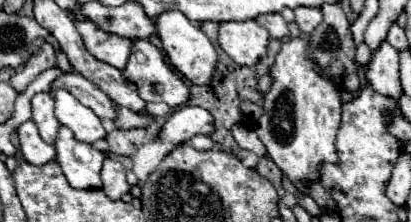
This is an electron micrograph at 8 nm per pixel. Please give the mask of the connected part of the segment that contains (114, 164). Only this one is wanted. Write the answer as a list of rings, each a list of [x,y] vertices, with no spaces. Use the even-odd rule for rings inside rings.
[[[105,158],[103,170],[101,170],[101,182],[103,182],[101,190],[111,200],[119,200],[131,188],[129,182],[127,182],[127,178],[125,178],[125,168],[115,158]]]

